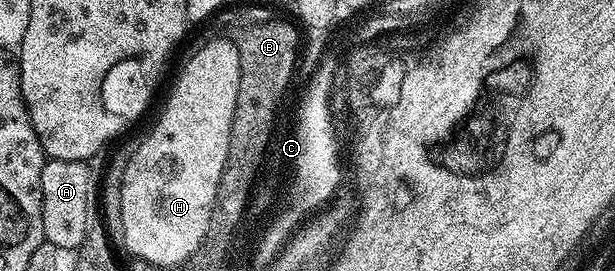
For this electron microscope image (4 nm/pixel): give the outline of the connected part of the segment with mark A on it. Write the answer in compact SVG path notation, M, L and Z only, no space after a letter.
M48 159L39 178L41 194L41 218L44 241L58 250L78 249L85 238L85 218L93 211L91 204L91 172L82 160Z

